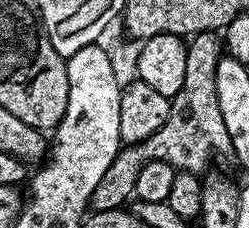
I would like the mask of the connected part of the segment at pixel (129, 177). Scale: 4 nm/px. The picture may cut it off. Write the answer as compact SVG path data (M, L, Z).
M203 32L188 39L187 72L183 76L183 88L179 88L169 103L167 124L163 124L155 136L136 142L134 146L125 146L115 160L111 160L111 168L107 168L103 180L99 180L99 188L95 188L89 201L94 211L122 209L134 197L139 172L152 161L165 161L177 172L201 176L210 169L209 161L216 154L232 155L231 136L227 136L215 88L215 72L223 56L223 42L217 38L220 37L214 32Z

